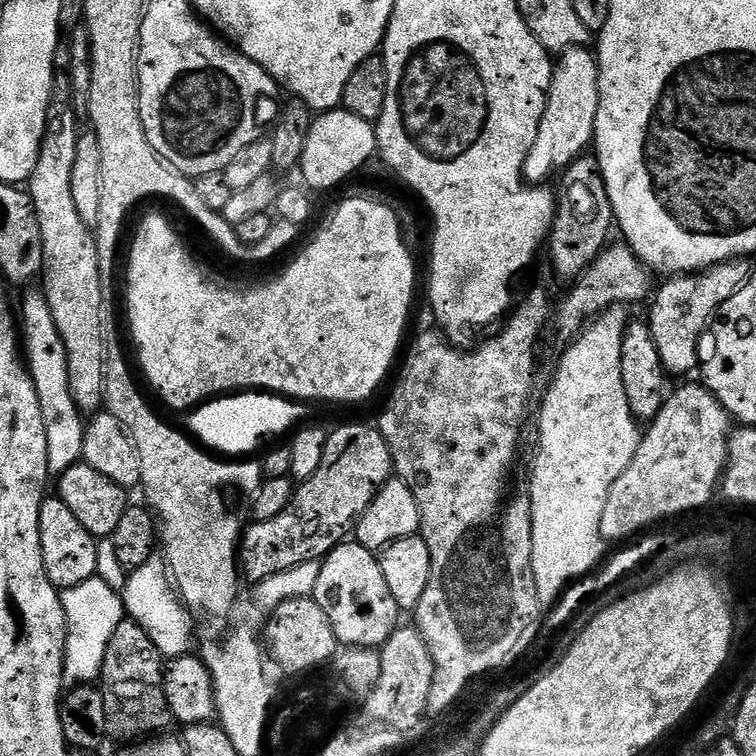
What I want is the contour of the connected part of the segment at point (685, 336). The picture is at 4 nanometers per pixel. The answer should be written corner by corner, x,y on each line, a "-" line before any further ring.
747,259
727,260
721,264
716,264
712,268
705,268
702,272
694,272
691,274
681,274
663,281
664,285
659,285
650,310
650,318
648,325
651,330
651,336
654,338
655,346
662,357
664,369
670,376
682,376
700,364
700,340
705,332
710,320
715,319
722,305
726,303
734,294
738,294
738,290
742,290
742,286
746,286
746,282
750,278
750,274
754,268

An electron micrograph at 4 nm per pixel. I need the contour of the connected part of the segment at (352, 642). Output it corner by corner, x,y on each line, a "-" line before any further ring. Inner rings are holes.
355,542
340,544
324,557
314,598
318,606
326,610
326,618
330,618
337,641
350,648
379,649
401,623
400,607
394,602
394,594
390,594
390,586
386,586
386,578
382,578
377,553

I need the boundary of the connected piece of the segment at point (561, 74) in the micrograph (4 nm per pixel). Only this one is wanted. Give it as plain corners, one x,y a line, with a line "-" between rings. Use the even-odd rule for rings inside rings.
571,48
559,53
558,63
552,74
552,88
548,91
546,110
542,114
542,122
538,126
538,138
534,138
534,146
524,163
524,178
533,186
543,185
552,175
563,173
579,156
589,151
596,138
596,119
598,118
598,102
600,101
600,66
595,55
591,56
588,48

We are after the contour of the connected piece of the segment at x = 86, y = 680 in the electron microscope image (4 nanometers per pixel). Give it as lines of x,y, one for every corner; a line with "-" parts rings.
93,578
60,592
60,601
68,619
68,641
64,651
64,678
72,686
88,686
99,681
106,658
106,646
114,638
114,630
126,618
121,593
101,578

